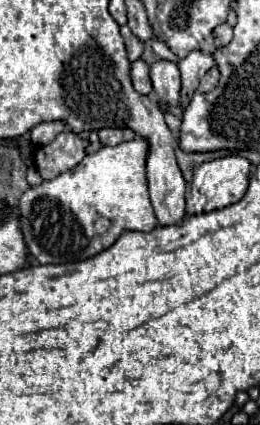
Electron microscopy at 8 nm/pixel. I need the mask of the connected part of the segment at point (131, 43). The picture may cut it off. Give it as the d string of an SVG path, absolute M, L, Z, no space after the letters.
M123 26L123 28L121 28L121 36L123 36L123 40L125 40L129 60L131 60L131 62L139 60L139 56L143 54L143 42L129 30L129 26Z

